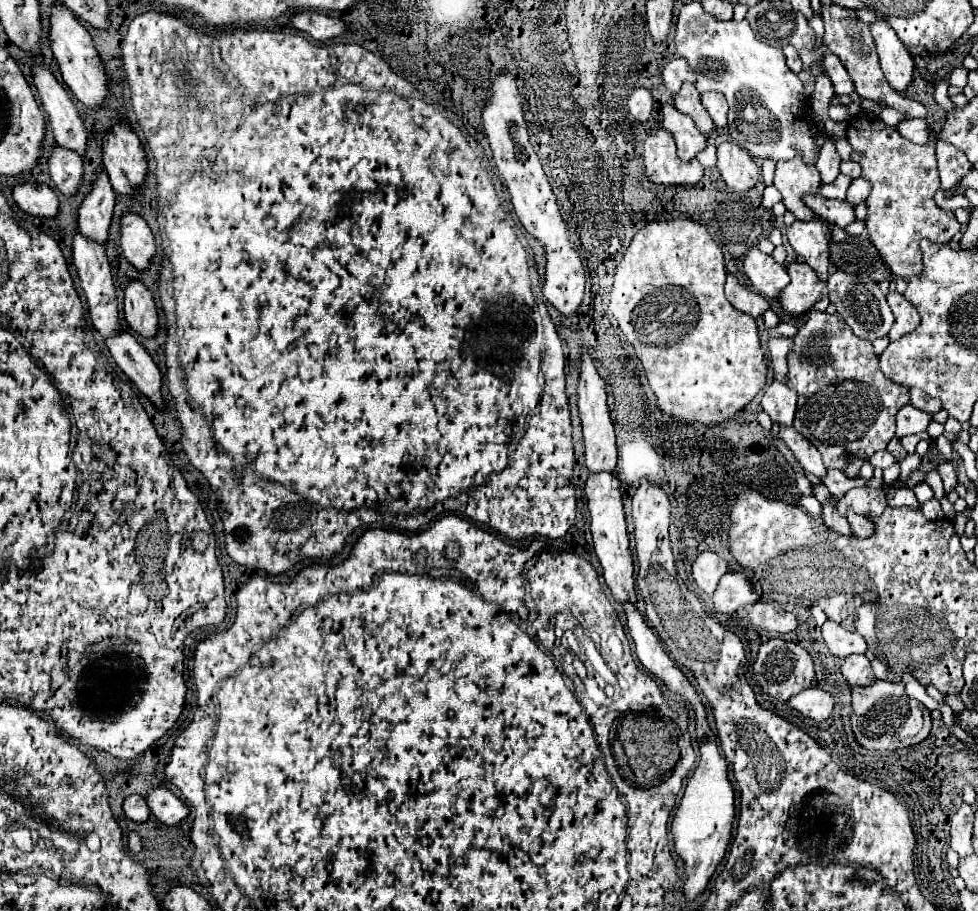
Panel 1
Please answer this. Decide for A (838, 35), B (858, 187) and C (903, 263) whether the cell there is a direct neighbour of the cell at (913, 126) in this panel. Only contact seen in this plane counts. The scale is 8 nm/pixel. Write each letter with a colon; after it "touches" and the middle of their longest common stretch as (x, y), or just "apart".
A: touches (916, 118)
B: apart
C: touches (909, 139)

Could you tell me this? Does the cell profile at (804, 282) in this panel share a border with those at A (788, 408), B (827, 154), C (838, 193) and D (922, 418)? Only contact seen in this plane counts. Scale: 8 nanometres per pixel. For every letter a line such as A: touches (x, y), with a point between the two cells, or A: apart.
A: apart
B: apart
C: apart
D: apart

